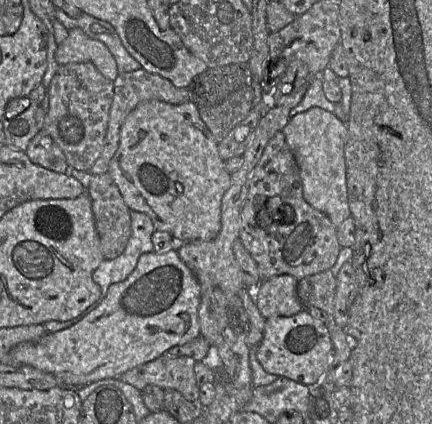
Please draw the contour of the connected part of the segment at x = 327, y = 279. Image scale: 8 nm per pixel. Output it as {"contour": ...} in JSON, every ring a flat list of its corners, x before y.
{"contour":[[330,270,307,276,297,283,297,296,304,308,316,307,327,313,325,326,328,331,338,328,334,321,336,277]]}

